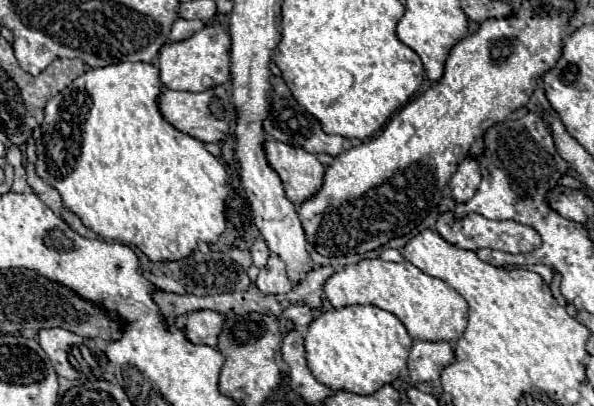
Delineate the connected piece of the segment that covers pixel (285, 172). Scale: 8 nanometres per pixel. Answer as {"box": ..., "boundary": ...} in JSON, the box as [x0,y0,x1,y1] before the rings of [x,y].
{"box":[263,139,325,203],"boundary":[[[267,139],[263,147],[269,165],[283,181],[283,189],[289,201],[301,203],[317,193],[323,183],[325,167],[317,161],[315,155],[275,139]]]}

